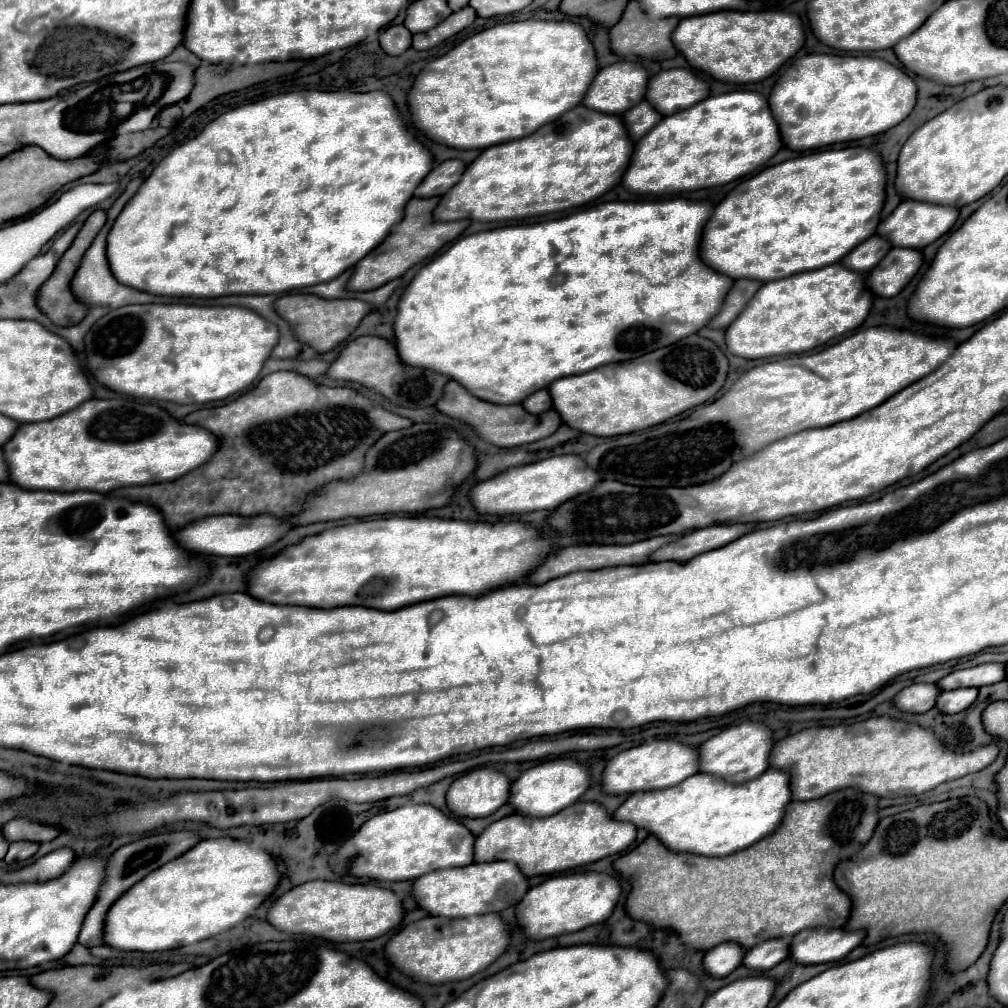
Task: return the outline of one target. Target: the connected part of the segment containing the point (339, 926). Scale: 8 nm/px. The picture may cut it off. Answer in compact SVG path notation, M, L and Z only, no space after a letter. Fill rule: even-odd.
M320 879L292 887L288 893L278 897L268 911L268 921L280 931L322 937L326 941L336 943L376 939L398 927L402 919L404 919L402 899L386 887L342 883L342 881L320 881Z

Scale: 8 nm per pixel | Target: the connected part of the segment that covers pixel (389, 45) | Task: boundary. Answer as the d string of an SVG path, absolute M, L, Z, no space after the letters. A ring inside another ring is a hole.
M390 25L380 33L380 45L388 55L402 55L412 43L412 33L404 25Z

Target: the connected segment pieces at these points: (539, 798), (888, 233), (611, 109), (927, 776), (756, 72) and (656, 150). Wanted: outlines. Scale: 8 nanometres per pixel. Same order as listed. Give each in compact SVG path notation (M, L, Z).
M550 759L542 761L530 769L526 769L510 789L510 805L516 807L518 813L530 815L530 817L548 817L554 815L572 803L576 803L592 785L592 775L586 765L578 763L576 759Z
M904 199L892 215L888 215L880 225L878 225L878 235L886 237L894 247L916 247L924 249L926 245L934 243L938 237L948 233L952 225L956 223L960 215L958 207L952 205L936 205L936 203L926 203L926 201L912 201Z
M632 61L602 67L584 97L584 105L594 111L622 115L646 97L648 79L648 71Z
M882 715L850 725L810 727L788 735L772 749L770 767L790 773L794 801L820 799L846 787L858 787L878 797L896 797L920 795L940 783L982 771L998 757L998 751L1000 747L990 743L976 751L956 753L946 749L932 731L916 723Z
M714 11L686 17L672 33L686 61L724 83L754 83L776 73L804 45L802 19L790 11Z
M730 91L712 95L684 111L664 117L634 149L622 185L638 195L670 195L704 187L726 185L738 177L750 175L780 147L776 119L768 111L768 99L756 91Z

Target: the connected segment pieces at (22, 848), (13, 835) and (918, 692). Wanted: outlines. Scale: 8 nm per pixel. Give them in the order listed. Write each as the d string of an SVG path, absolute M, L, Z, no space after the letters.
M10 843L10 849L6 853L6 863L14 861L14 859L28 859L38 851L38 843Z
M12 819L4 825L4 835L8 841L52 841L60 835L60 827L54 825L42 825L30 819Z
M914 683L894 697L894 705L906 713L926 713L936 705L940 693L936 683Z

